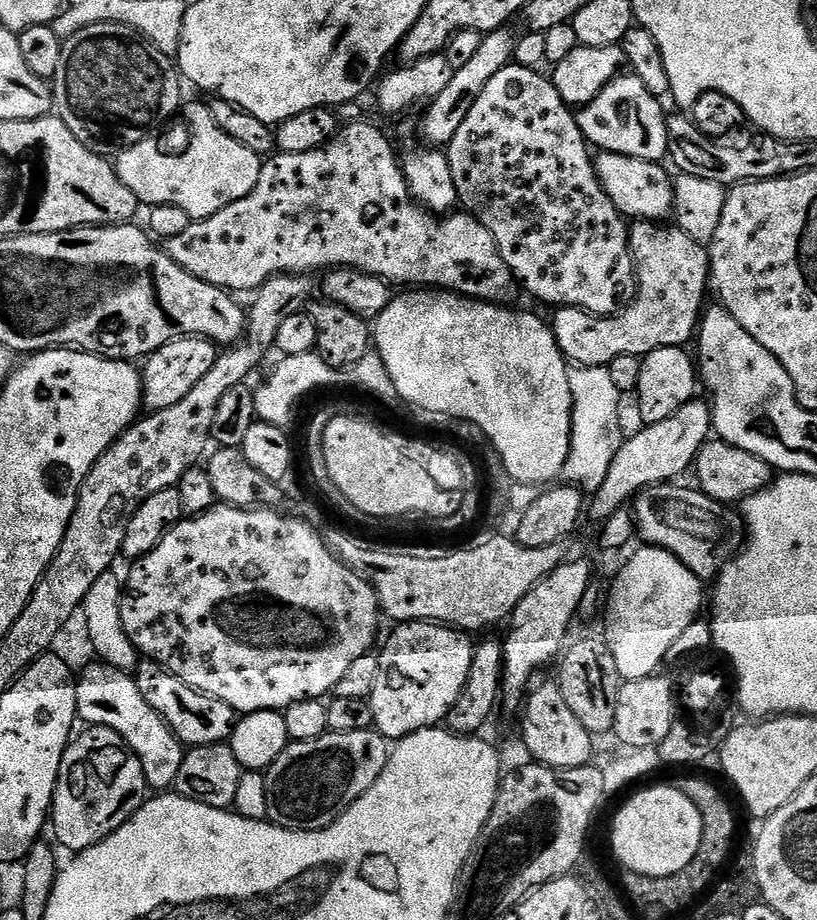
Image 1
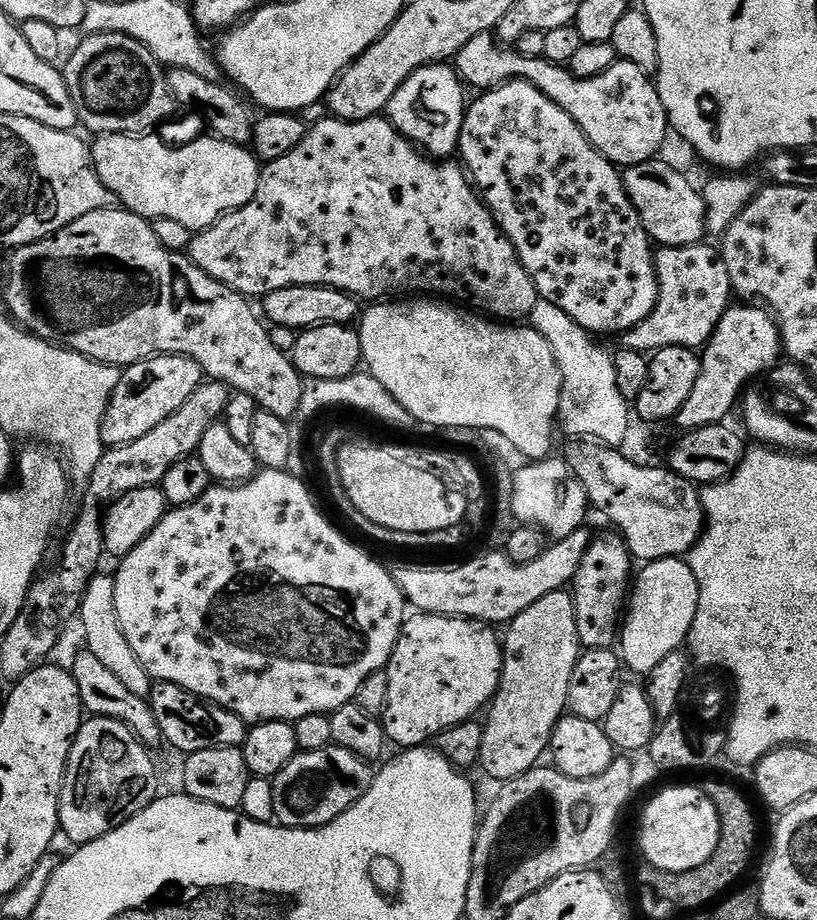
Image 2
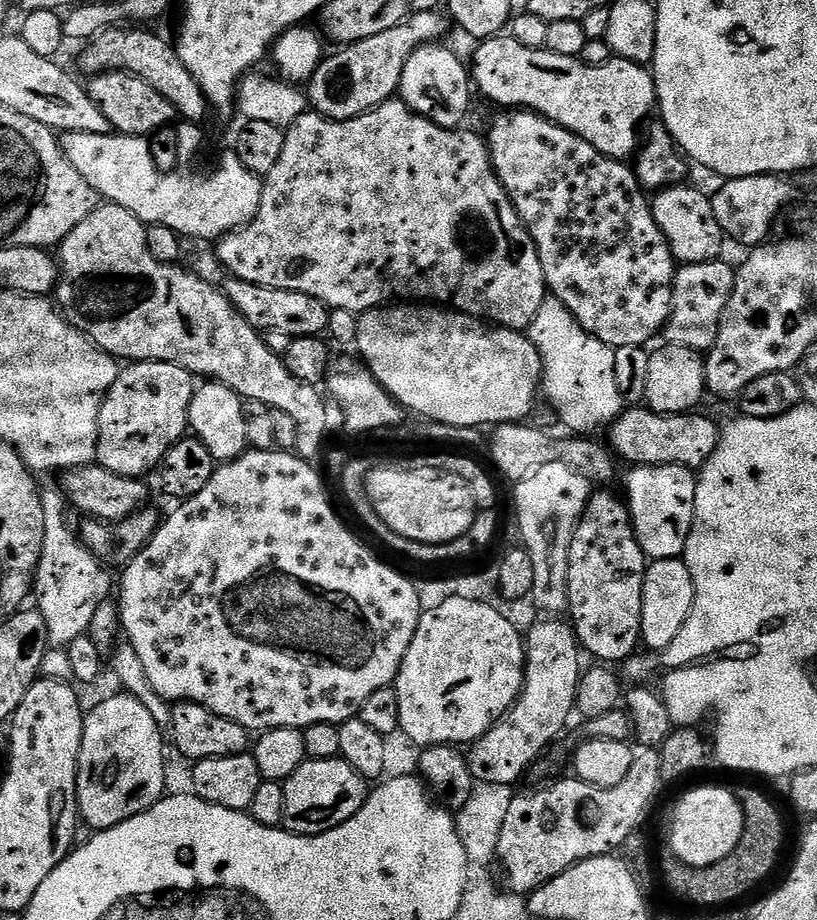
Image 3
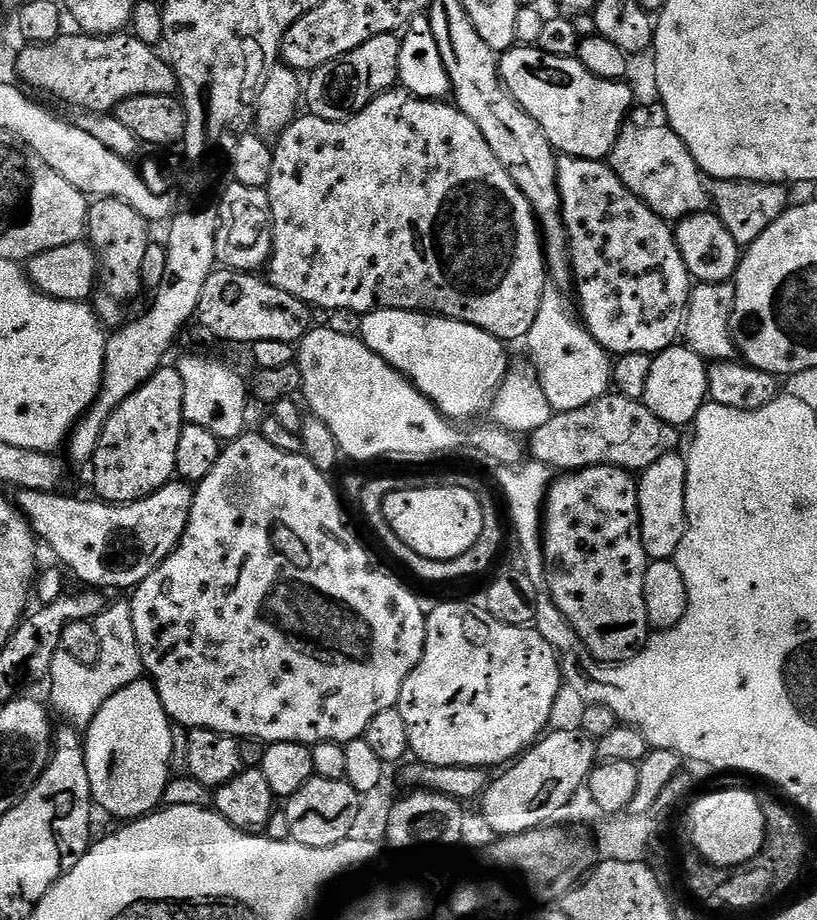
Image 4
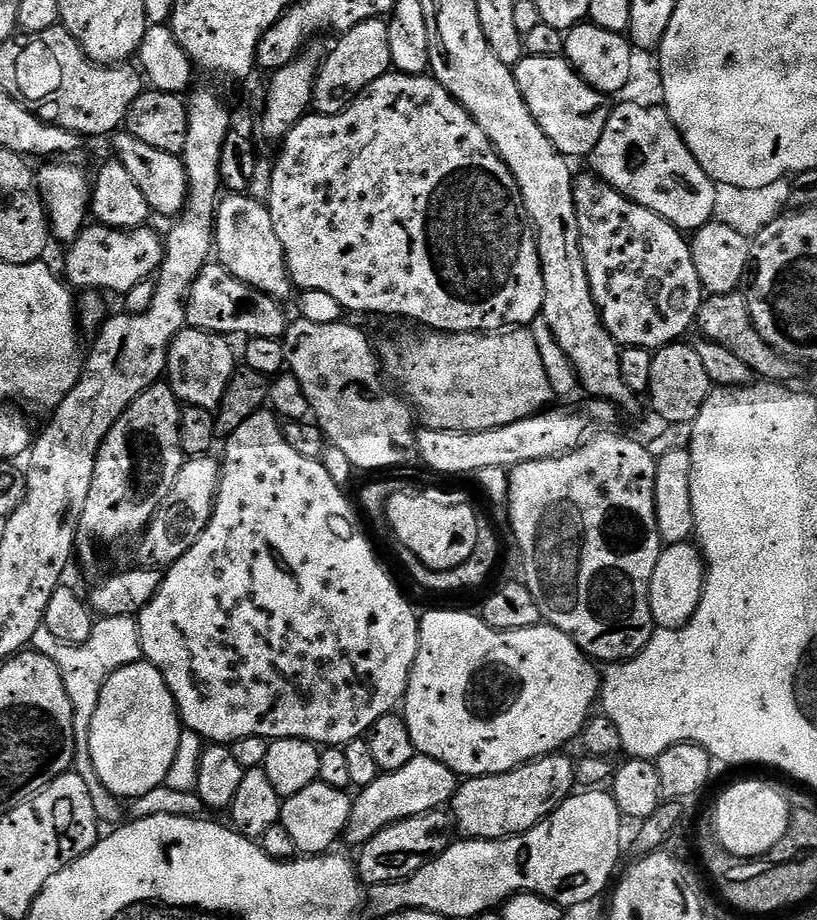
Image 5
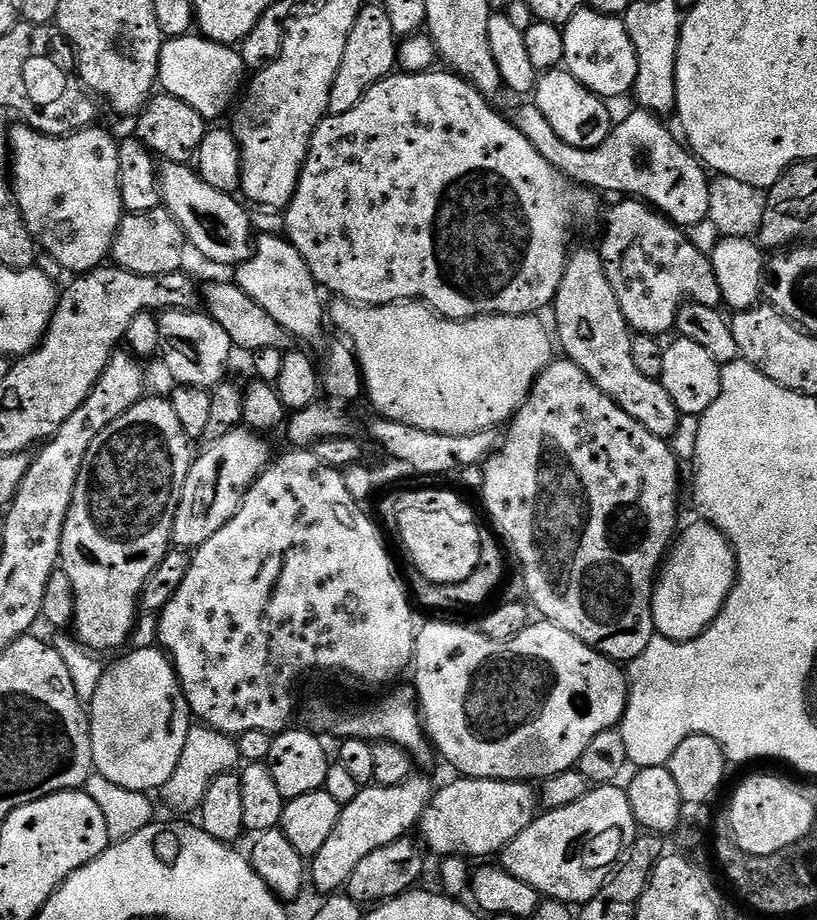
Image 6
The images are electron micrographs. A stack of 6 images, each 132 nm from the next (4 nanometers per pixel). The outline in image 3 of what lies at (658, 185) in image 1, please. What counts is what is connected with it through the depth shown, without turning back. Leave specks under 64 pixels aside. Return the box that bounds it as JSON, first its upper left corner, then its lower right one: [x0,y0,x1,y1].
[651,186,726,264]

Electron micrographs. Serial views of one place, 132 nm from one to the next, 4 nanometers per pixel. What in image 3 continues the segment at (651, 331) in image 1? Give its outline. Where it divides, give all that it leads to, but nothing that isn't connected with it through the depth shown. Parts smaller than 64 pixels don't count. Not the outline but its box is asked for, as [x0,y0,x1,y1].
[662,258,736,354]

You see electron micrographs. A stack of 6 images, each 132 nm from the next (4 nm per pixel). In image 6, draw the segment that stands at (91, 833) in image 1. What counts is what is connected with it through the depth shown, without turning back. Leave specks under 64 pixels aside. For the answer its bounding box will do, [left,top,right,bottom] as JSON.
[90,646,194,794]

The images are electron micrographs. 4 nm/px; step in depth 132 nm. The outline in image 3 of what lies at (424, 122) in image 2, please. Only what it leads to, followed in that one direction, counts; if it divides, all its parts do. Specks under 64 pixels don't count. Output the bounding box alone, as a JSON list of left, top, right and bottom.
[398,42,472,128]

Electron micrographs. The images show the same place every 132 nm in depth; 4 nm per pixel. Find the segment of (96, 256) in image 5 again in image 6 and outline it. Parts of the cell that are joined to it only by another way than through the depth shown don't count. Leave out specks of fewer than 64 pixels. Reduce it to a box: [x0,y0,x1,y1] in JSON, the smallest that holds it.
[110,206,186,276]

